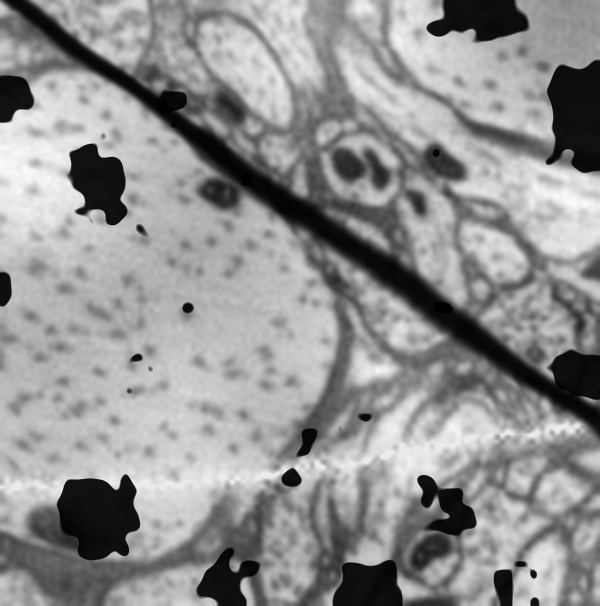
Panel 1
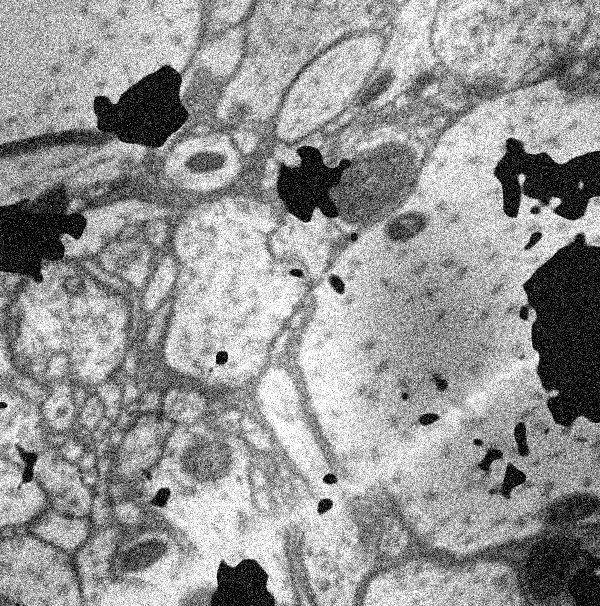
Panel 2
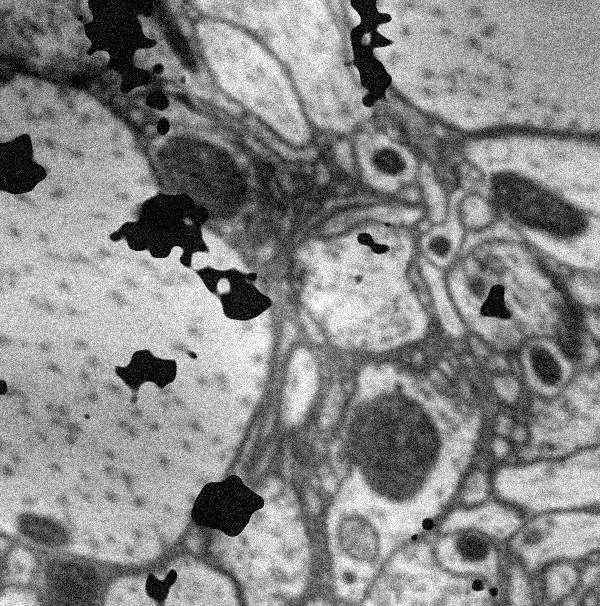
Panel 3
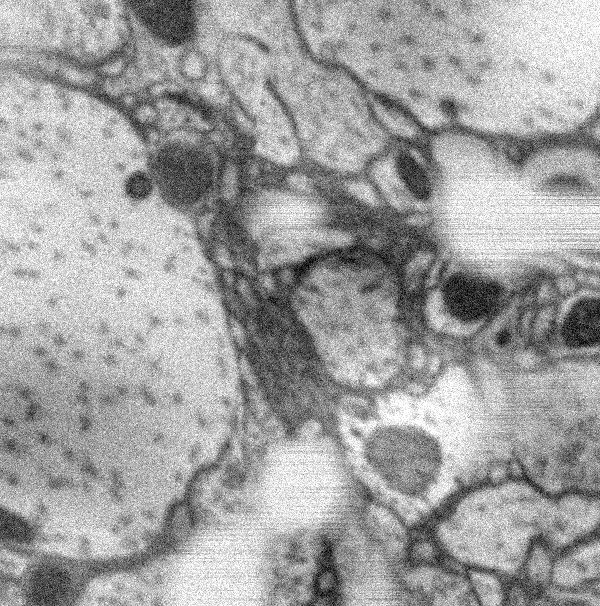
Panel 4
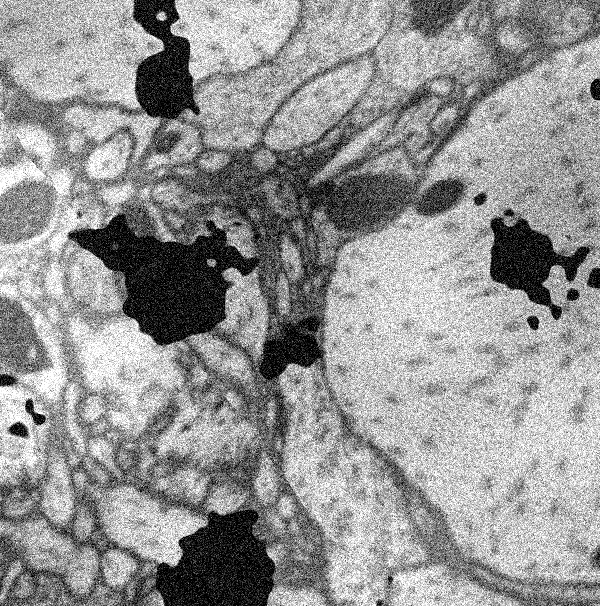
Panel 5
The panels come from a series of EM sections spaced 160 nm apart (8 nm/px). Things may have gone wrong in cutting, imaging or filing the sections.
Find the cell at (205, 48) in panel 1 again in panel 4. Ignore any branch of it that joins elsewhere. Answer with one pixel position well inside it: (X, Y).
(253, 78)

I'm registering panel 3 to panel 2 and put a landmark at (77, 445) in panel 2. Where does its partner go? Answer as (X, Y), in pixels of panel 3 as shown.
(526, 436)

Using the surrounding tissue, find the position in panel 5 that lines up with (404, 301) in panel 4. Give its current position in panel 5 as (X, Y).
(179, 237)

